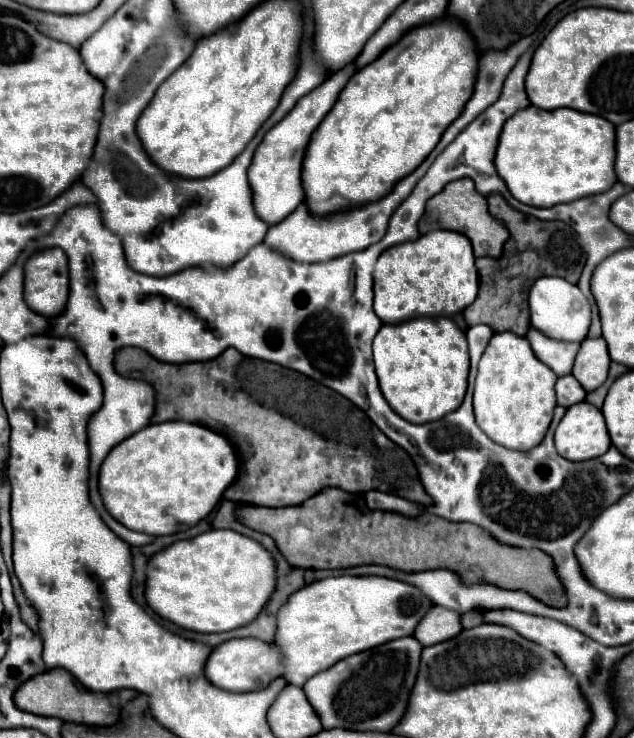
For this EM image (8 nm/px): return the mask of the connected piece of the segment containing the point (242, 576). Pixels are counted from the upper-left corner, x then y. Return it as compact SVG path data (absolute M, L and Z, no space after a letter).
M213 529L193 539L177 541L157 553L147 565L147 603L161 617L199 633L223 633L251 623L271 599L275 585L277 565L273 555L255 539L231 529Z

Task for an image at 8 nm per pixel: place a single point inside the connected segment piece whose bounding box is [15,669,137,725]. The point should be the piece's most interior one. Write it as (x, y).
(56, 693)

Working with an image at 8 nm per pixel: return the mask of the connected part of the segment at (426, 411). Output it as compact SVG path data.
M417 317L399 325L383 325L373 339L373 357L379 387L391 409L411 423L429 423L455 411L467 391L469 351L465 333L449 317Z

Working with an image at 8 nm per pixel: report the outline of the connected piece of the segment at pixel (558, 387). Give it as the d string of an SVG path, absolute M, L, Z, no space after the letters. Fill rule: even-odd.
M565 375L565 377L559 377L557 383L555 383L555 391L557 391L557 405L561 407L571 407L579 401L585 399L585 391L581 387L581 383L573 377L573 375Z

